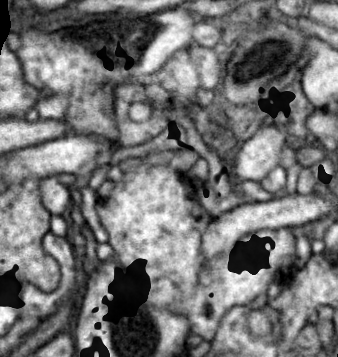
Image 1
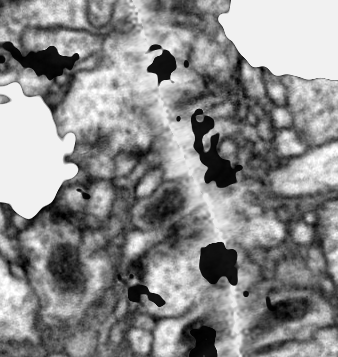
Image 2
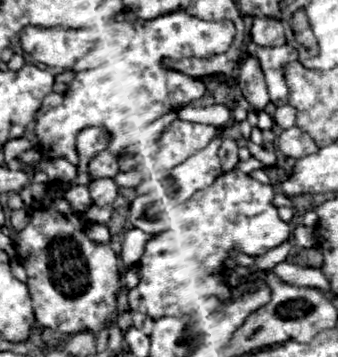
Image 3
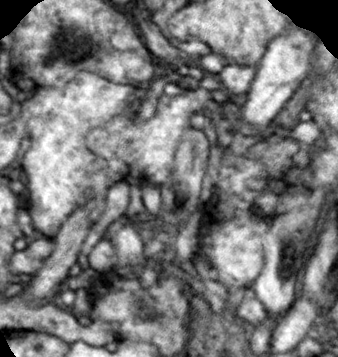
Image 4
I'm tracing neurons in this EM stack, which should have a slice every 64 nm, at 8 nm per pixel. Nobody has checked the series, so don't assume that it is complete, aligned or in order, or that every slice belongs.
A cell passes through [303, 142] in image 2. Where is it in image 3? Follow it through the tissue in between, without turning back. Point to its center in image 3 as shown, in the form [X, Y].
[294, 143]

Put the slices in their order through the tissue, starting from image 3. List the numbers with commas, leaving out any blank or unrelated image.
3, 2, 4, 1

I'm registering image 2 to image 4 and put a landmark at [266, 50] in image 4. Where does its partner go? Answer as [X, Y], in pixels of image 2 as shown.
[326, 144]

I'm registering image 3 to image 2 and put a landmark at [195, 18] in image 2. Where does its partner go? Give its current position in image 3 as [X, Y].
[195, 19]

